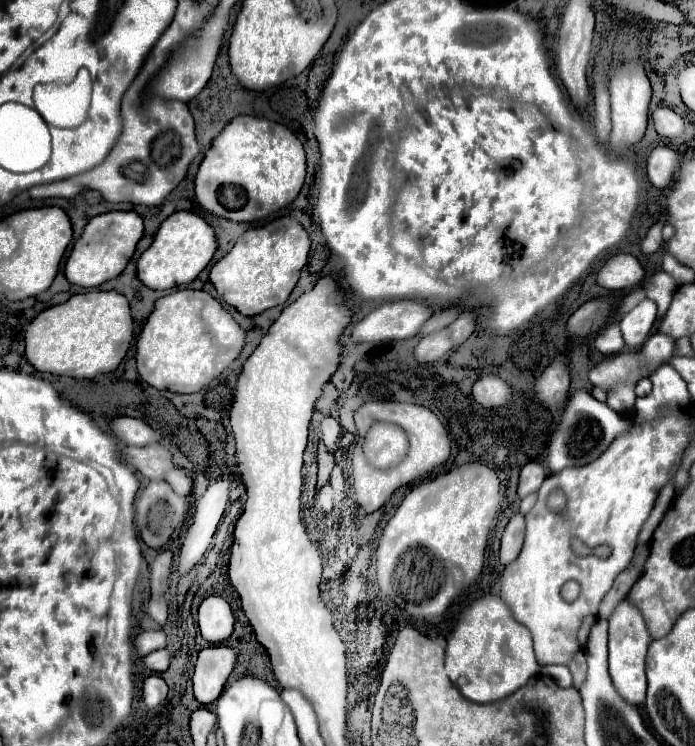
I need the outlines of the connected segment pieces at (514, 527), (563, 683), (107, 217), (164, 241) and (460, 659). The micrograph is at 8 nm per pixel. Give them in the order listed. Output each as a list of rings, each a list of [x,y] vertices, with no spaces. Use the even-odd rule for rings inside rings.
[[[514,515],[510,519],[510,523],[506,525],[504,535],[502,535],[502,545],[500,545],[500,563],[502,565],[512,563],[520,555],[520,549],[524,543],[524,529],[526,529],[526,523],[524,523],[522,515]]]
[[[544,665],[542,673],[554,677],[560,687],[570,687],[572,685],[572,677],[568,677],[568,667],[566,665]]]
[[[110,211],[90,219],[88,225],[84,227],[82,237],[74,243],[74,249],[66,261],[64,269],[66,279],[72,285],[92,289],[118,277],[124,271],[126,263],[130,261],[136,243],[142,239],[142,235],[144,235],[144,221],[134,211]]]
[[[178,211],[170,215],[158,229],[154,243],[138,259],[138,279],[150,289],[172,289],[192,283],[202,269],[212,261],[218,249],[214,229],[196,213]]]
[[[496,595],[476,599],[448,637],[446,675],[474,703],[496,703],[522,689],[538,671],[530,631],[514,621],[506,603]]]

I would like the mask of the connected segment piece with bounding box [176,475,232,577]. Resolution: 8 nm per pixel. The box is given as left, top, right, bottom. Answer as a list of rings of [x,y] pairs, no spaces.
[[[222,475],[216,481],[212,481],[210,487],[206,489],[204,497],[200,497],[194,503],[192,525],[188,527],[188,531],[184,535],[182,551],[178,557],[176,571],[180,577],[184,573],[188,573],[208,551],[208,547],[212,543],[212,535],[228,507],[230,487],[232,487],[232,479],[228,475]]]

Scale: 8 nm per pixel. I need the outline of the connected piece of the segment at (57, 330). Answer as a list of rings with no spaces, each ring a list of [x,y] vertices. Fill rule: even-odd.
[[[90,291],[84,295],[72,295],[66,303],[44,309],[26,329],[26,359],[46,373],[66,375],[74,379],[94,379],[100,373],[114,371],[124,359],[134,339],[134,321],[130,315],[128,299],[116,291]]]

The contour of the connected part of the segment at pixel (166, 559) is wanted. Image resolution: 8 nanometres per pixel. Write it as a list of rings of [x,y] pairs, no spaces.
[[[164,549],[158,553],[154,563],[150,565],[150,579],[152,579],[152,597],[160,599],[164,597],[172,573],[172,551]]]

